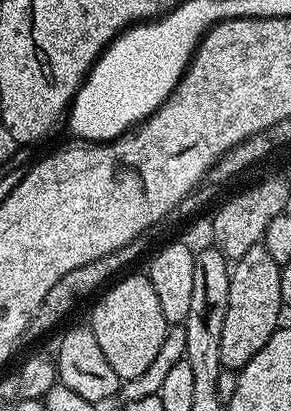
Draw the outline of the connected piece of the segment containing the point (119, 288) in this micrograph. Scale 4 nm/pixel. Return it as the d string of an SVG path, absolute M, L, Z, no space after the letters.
M147 275L128 276L125 280L117 279L112 289L92 308L90 327L94 338L98 338L98 346L102 346L102 354L106 354L106 362L114 369L114 374L123 382L130 378L138 378L146 374L146 369L154 362L158 350L162 347L162 338L166 338L170 327L168 319L162 314L162 306L158 303L158 294L154 294L154 286Z

